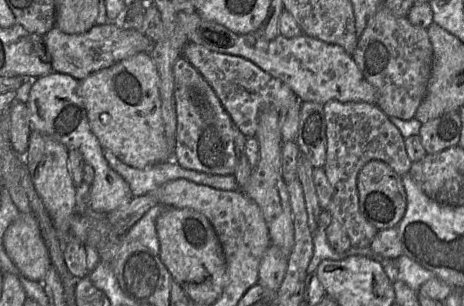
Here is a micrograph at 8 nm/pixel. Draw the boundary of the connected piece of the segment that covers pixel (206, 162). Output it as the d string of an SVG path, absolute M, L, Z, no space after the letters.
M182 56L173 65L176 134L174 160L180 167L211 175L234 175L235 125L203 76Z

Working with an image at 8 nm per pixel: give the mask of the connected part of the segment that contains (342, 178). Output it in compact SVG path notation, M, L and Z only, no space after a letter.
M330 100L324 104L324 117L327 143L323 168L332 187L332 197L327 212L332 219L337 220L344 227L352 247L368 247L379 230L360 212L357 191L358 173L367 162L381 160L398 175L407 174L412 162L406 152L405 139L377 104Z

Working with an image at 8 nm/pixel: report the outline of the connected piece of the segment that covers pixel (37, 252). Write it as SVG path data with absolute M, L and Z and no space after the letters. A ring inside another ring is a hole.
M19 213L18 218L7 228L3 236L3 245L11 261L26 278L42 282L52 266L49 250L41 235L37 219L30 213Z

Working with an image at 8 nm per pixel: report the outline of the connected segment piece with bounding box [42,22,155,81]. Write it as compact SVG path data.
M112 22L94 25L83 34L65 34L57 27L53 27L42 36L42 39L50 57L53 72L70 75L78 81L138 53L147 52L151 54L155 44L141 31L123 29Z

